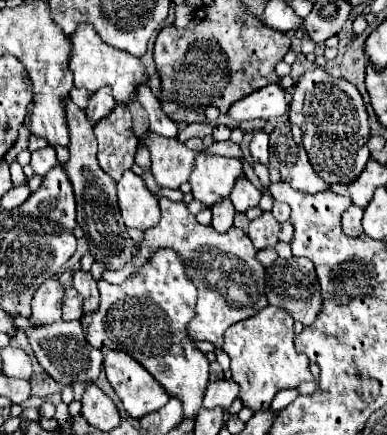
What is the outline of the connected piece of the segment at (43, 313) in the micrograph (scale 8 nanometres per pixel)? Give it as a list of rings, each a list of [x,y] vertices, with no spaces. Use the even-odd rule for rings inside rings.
[[[53,277],[43,283],[33,297],[33,313],[29,317],[31,325],[47,325],[61,319],[61,299],[63,291],[59,281]]]

